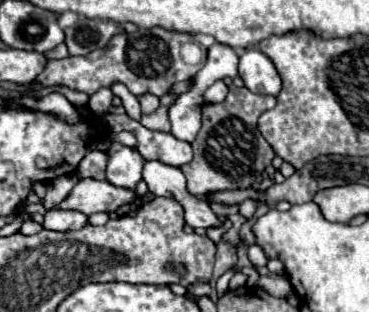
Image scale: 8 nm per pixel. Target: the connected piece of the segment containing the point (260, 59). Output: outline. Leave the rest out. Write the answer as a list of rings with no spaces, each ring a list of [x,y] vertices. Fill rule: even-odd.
[[[246,49],[240,55],[238,75],[252,93],[276,97],[282,89],[282,79],[274,63],[260,49]]]

